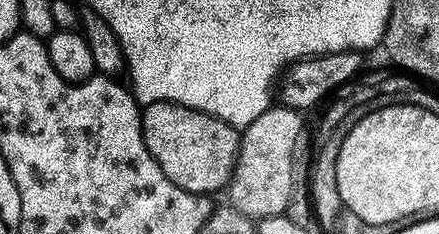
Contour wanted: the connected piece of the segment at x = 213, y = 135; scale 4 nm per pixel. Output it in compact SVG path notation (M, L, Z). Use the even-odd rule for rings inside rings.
M147 102L142 110L142 139L148 152L152 152L156 164L160 164L164 176L168 176L172 184L203 196L213 195L213 190L218 190L221 186L222 189L229 187L238 163L240 134L224 120L181 106L179 102Z

